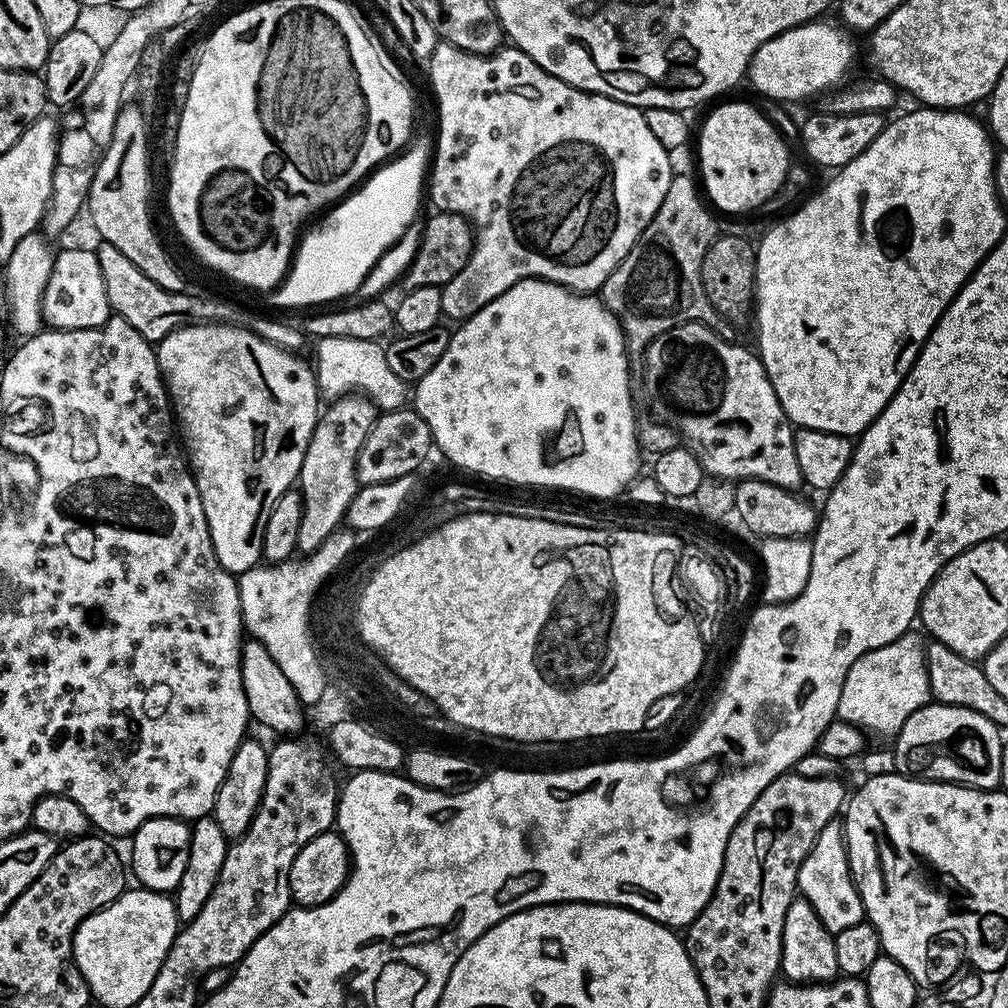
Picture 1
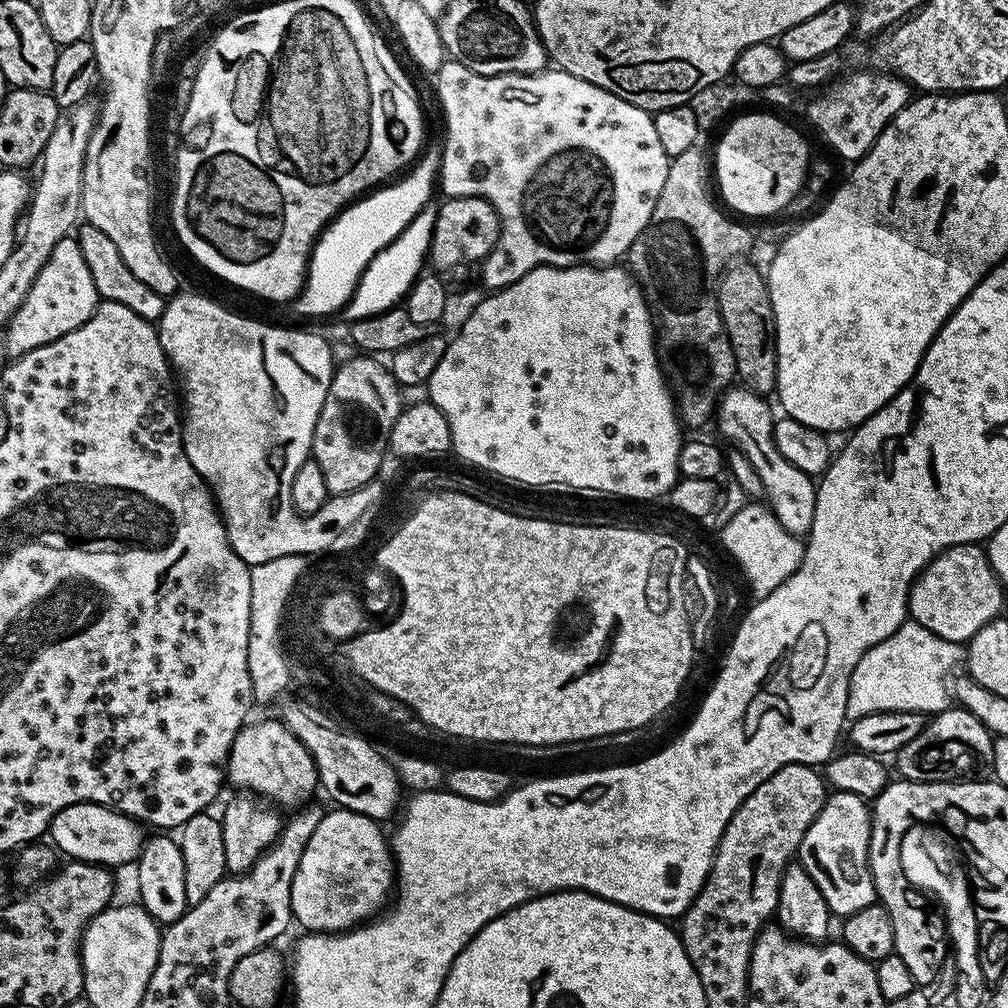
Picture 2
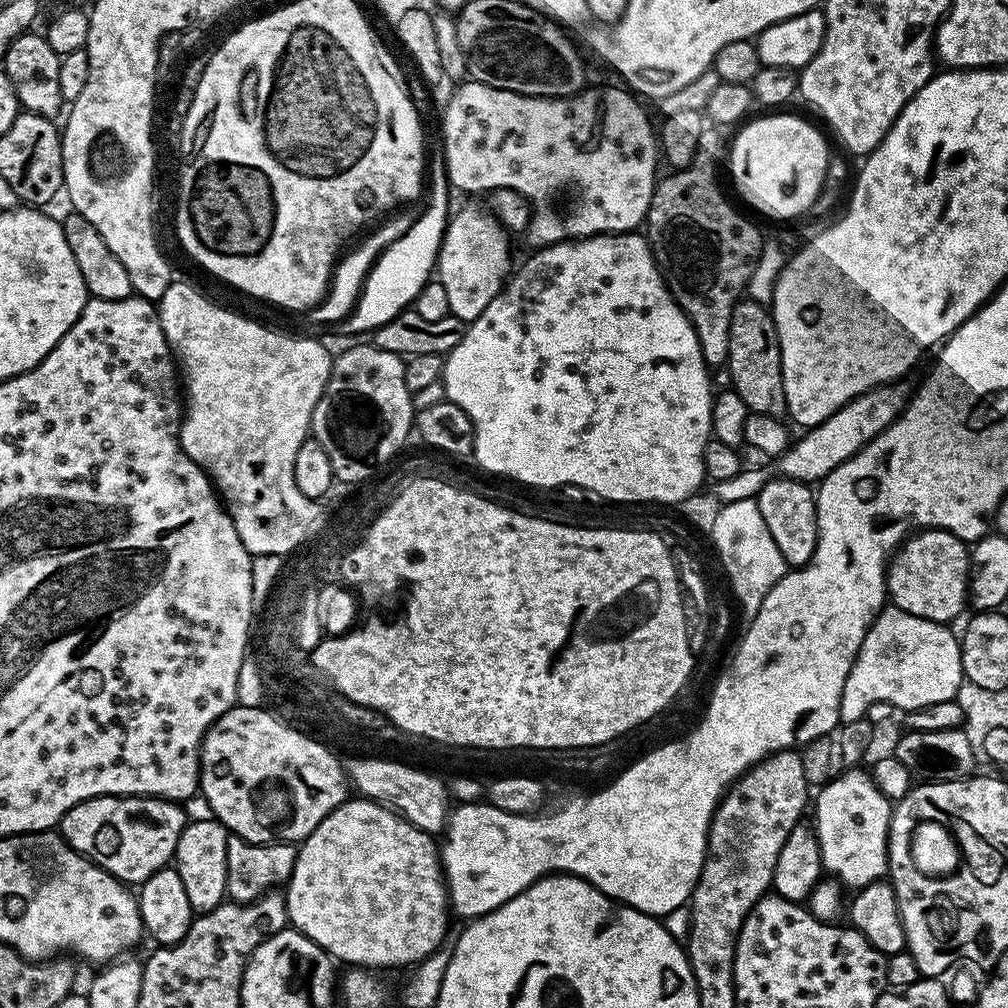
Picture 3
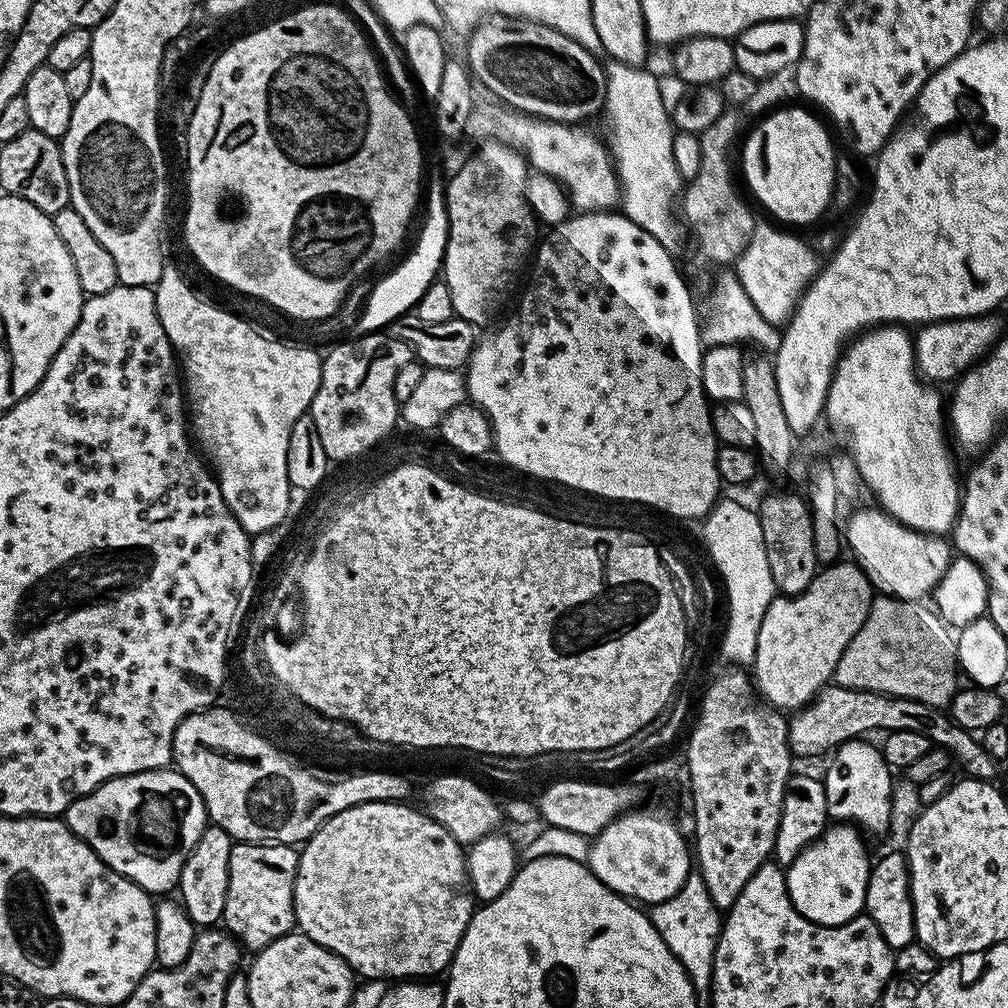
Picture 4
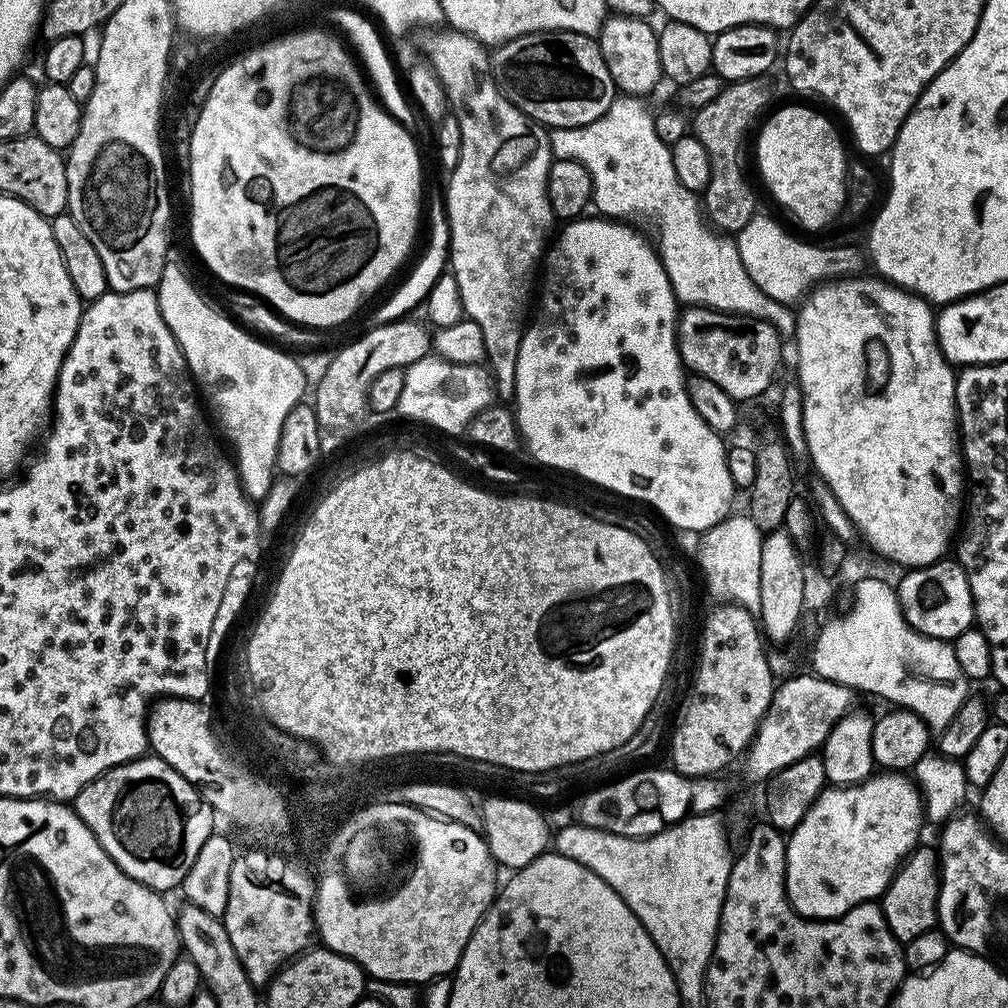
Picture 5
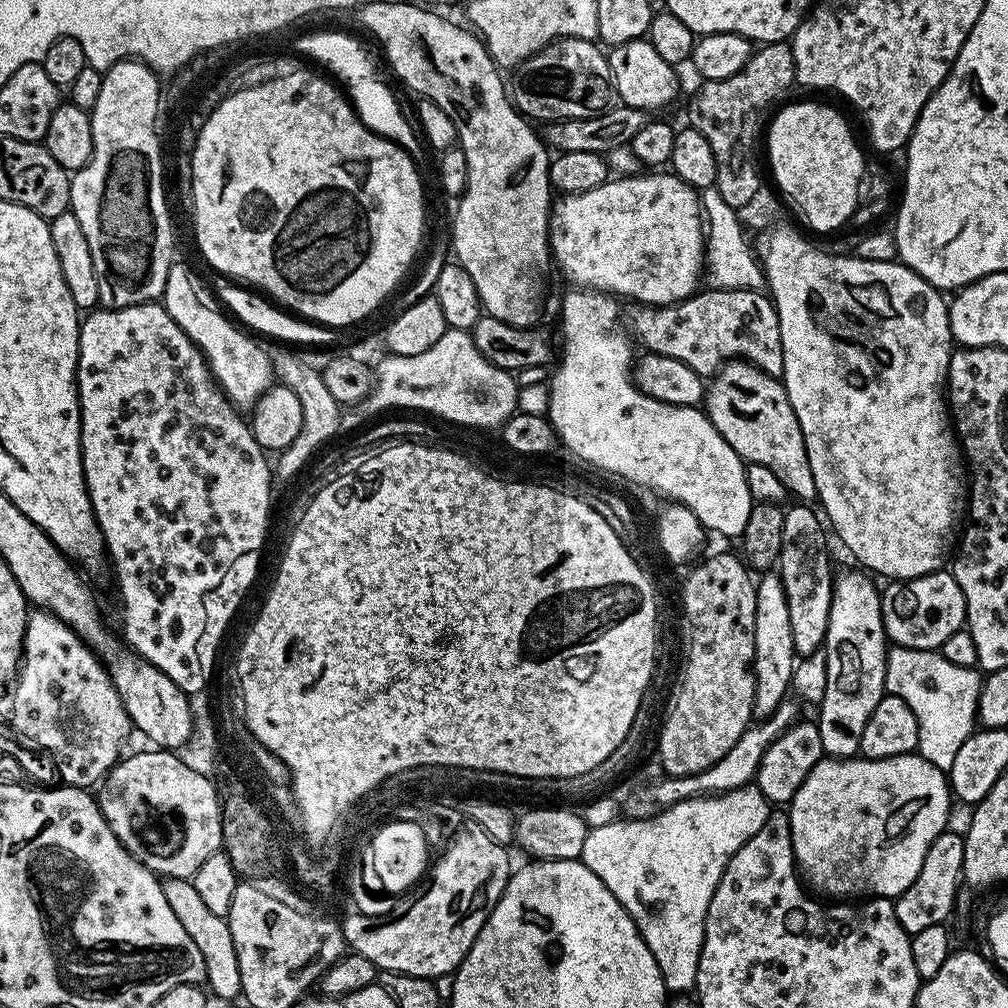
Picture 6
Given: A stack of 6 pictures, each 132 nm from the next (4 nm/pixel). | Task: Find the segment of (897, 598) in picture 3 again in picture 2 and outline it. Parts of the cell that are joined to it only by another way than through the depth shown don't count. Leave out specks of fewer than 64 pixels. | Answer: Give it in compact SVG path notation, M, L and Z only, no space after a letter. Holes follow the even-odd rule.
M979 543L956 544L938 553L913 580L908 590L908 615L926 626L926 630L938 634L938 638L964 646L986 622L1001 615L1003 591L984 548Z

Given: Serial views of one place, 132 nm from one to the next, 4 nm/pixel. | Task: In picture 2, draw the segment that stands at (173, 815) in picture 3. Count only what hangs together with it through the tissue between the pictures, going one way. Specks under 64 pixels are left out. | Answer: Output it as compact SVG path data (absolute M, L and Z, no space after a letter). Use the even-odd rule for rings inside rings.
M75 804L54 814L47 835L52 836L51 843L72 860L113 866L112 864L131 865L139 857L146 839L143 831L145 832L145 829L139 820L132 820L120 812L115 812L113 808L103 808L101 804Z

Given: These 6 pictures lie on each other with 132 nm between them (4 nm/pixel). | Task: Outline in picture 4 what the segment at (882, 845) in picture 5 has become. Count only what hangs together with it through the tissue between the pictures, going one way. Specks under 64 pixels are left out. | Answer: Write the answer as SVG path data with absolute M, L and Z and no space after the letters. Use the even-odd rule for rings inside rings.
M847 822L833 823L813 844L806 846L792 864L787 865L788 896L792 905L810 922L837 928L864 912L866 882L873 861L868 860L868 848L863 838L857 827Z

